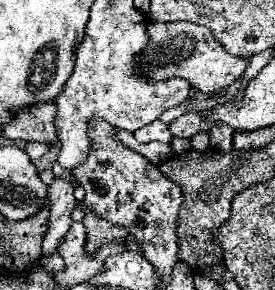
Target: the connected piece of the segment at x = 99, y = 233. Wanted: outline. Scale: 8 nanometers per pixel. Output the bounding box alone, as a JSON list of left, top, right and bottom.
[84,210,128,254]

